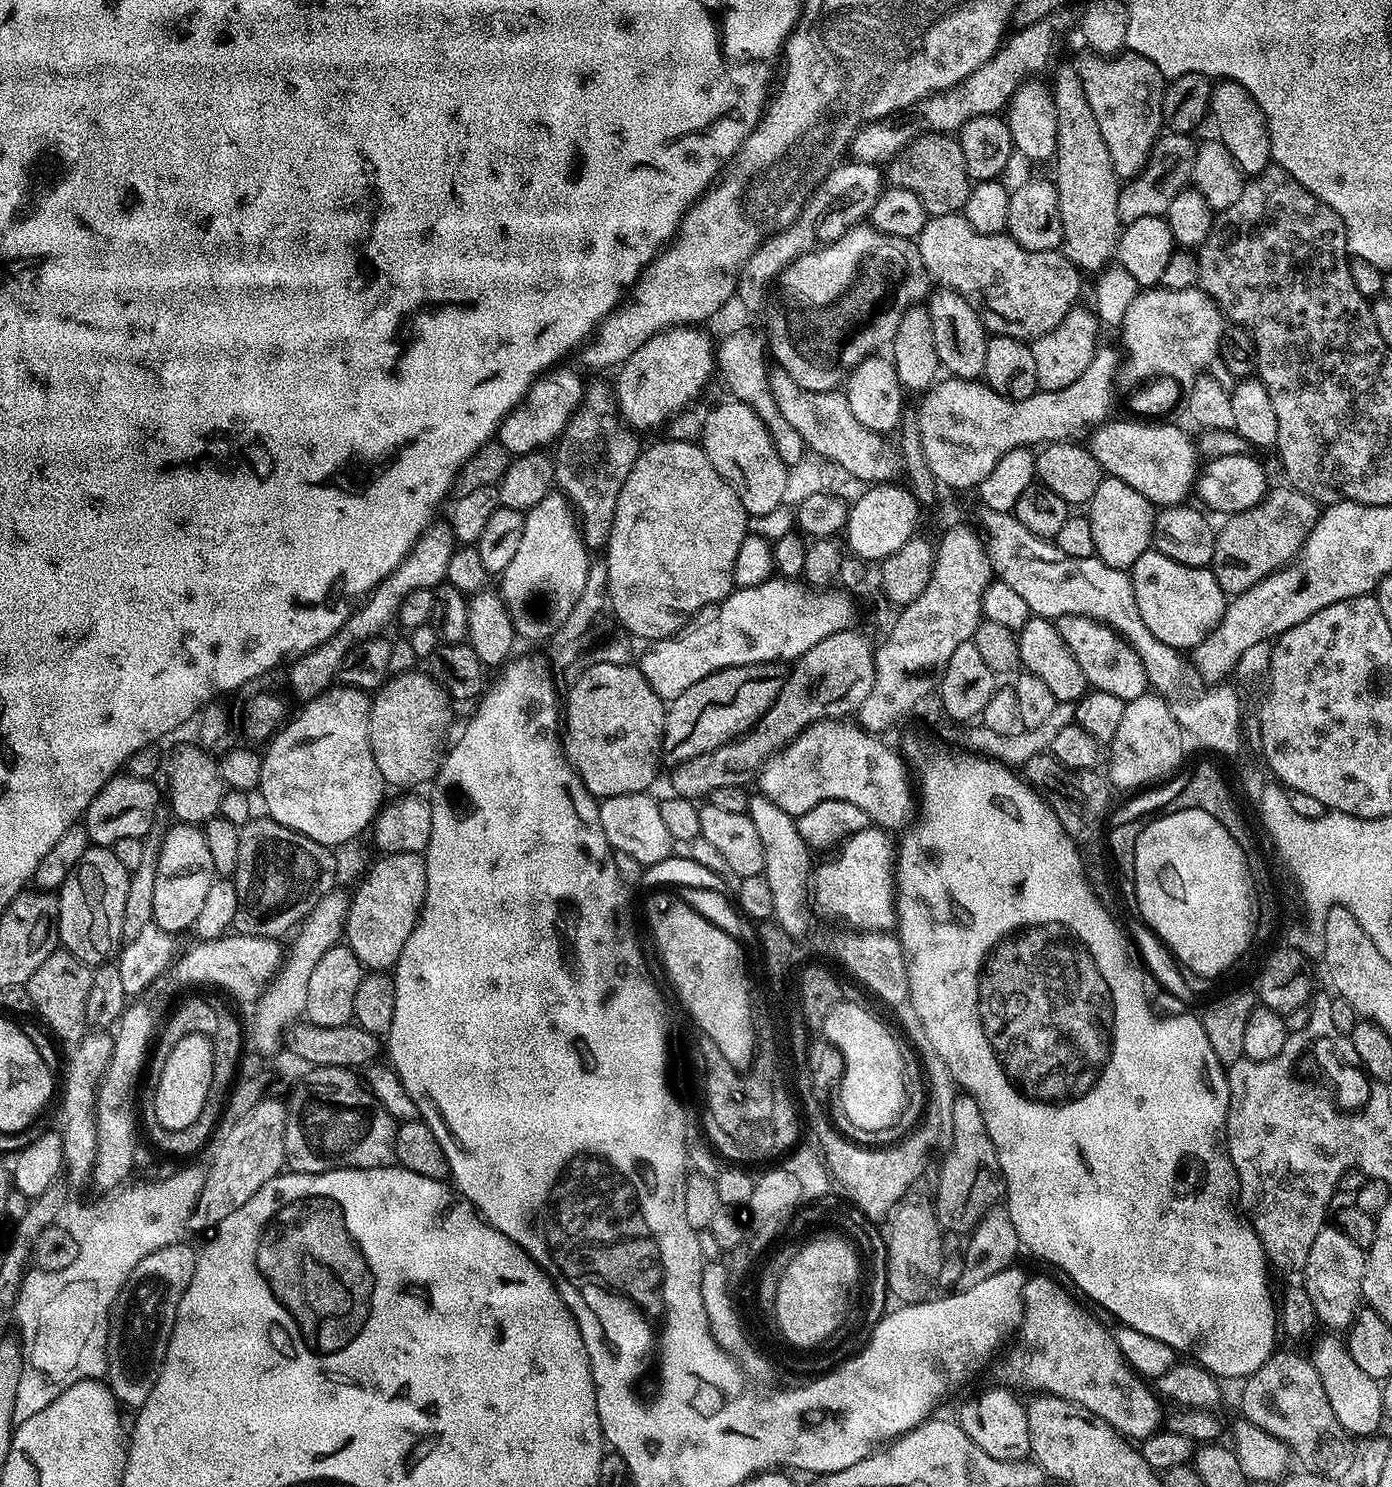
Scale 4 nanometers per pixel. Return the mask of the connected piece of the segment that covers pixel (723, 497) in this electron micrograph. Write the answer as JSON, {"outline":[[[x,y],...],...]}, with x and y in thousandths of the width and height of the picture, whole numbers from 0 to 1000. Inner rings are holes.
{"outline":[[[479,295],[475,295],[475,299],[468,299],[460,303],[460,307],[455,311],[455,313],[453,316],[453,319],[450,321],[450,324],[447,327],[447,332],[444,332],[444,340],[443,341],[443,345],[441,346],[441,354],[438,356],[438,362],[435,367],[435,377],[438,381],[438,395],[437,395],[437,406],[438,407],[438,412],[440,410],[440,413],[443,414],[443,417],[449,422],[451,425],[455,425],[457,428],[460,428],[461,430],[466,430],[463,432],[471,432],[472,430],[479,430],[481,429],[485,428],[486,426],[492,422],[493,416],[496,416],[500,414],[500,412],[504,412],[504,410],[509,408],[509,406],[516,406],[518,403],[523,401],[524,399],[527,397],[527,387],[528,386],[528,376],[530,375],[531,368],[533,367],[534,361],[539,358],[539,348],[537,344],[533,340],[531,332],[525,328],[524,326],[516,319],[516,316],[513,316],[513,313],[510,311],[510,308],[507,308],[505,301],[502,298],[496,296],[481,296]]]}

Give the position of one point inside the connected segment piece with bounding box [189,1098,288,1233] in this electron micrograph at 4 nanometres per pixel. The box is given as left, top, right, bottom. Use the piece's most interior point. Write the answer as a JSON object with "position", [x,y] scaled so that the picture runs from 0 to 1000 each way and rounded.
{"position":[182,775]}

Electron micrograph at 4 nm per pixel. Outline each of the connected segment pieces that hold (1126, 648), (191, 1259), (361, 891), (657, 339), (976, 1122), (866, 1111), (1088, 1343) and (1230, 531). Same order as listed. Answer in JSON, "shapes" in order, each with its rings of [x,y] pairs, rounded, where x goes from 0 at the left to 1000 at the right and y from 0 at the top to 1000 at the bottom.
{"shapes":[[[[763,414],[758,418],[758,420],[760,426],[763,426],[763,432],[769,434],[769,440],[774,443],[777,453],[780,453],[782,461],[787,465],[800,467],[808,472],[823,467],[825,465],[823,451],[818,440],[801,423],[780,414]]],[[[135,835],[116,838],[111,841],[111,843],[105,843],[105,846],[96,851],[92,861],[83,871],[78,889],[76,930],[83,939],[84,945],[100,948],[105,940],[108,940],[108,935],[111,935],[111,929],[114,929],[115,919],[118,918],[129,874],[136,865],[142,847],[142,840],[138,840]]],[[[283,573],[272,577],[274,578],[270,582],[268,580],[255,595],[256,601],[252,601],[247,629],[249,637],[252,638],[262,652],[282,652],[289,642],[289,636],[292,636],[292,631],[295,631],[299,624],[307,594],[302,574]]],[[[489,219],[481,221],[479,223],[474,223],[467,230],[464,230],[453,238],[449,245],[445,245],[442,251],[441,263],[443,266],[444,276],[455,289],[471,288],[479,286],[486,277],[491,277],[498,271],[497,269],[509,258],[509,255],[513,253],[513,229],[507,224],[503,223],[500,219]]],[[[690,736],[687,738],[682,759],[683,767],[684,775],[679,779],[675,794],[672,796],[671,814],[677,828],[695,830],[706,820],[708,816],[716,812],[718,807],[716,806],[722,804],[721,790],[716,771],[710,764],[705,746],[703,746],[703,741],[700,741],[698,737]]],[[[604,674],[593,682],[591,697],[601,705],[606,713],[606,724],[602,726],[603,740],[602,744],[606,747],[611,755],[627,761],[629,758],[634,758],[639,755],[642,755],[649,748],[650,737],[648,729],[649,711],[646,708],[644,698],[641,697],[641,694],[626,681],[623,681],[618,675]]],[[[753,858],[736,860],[736,886],[730,900],[730,905],[724,912],[724,920],[727,922],[727,928],[731,931],[731,934],[739,933],[741,937],[752,937],[772,943],[783,948],[783,951],[789,951],[789,954],[800,959],[800,962],[805,966],[816,970],[821,970],[830,963],[834,962],[834,939],[827,933],[828,937],[825,934],[825,929],[810,917],[805,910],[800,896],[793,894],[760,861]]],[[[927,327],[915,328],[908,336],[898,343],[884,345],[879,353],[876,353],[872,367],[872,375],[869,380],[875,394],[885,402],[897,398],[913,385],[918,385],[934,371],[941,356],[944,356],[947,340],[938,332]]]]}

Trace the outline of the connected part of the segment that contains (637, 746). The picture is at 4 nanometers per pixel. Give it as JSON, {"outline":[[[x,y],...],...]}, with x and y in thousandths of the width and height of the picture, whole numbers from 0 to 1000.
{"outline":[[[453,446],[423,447],[409,464],[404,476],[408,510],[425,535],[466,533],[476,514],[478,471]]]}

